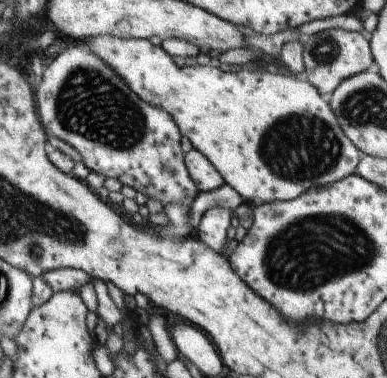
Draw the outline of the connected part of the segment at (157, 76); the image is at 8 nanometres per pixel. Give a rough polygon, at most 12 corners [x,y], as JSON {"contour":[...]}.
{"contour":[[92,48],[255,204],[356,174],[329,97],[267,68]]}

